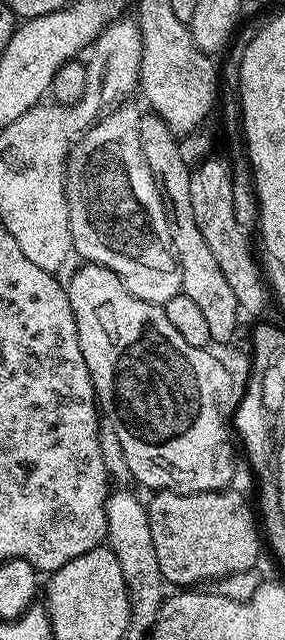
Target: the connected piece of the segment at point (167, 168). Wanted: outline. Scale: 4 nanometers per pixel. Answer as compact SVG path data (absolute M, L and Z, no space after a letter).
M153 113L143 114L140 121L140 149L144 149L144 161L148 161L148 169L152 169L152 177L158 190L162 192L162 204L166 210L168 233L172 237L174 255L182 269L181 294L192 297L192 301L208 320L210 338L215 344L226 343L234 335L238 327L240 308L224 273L220 273L220 264L204 241L204 233L200 233L196 225L196 216L192 213L192 193L190 192L191 167L180 157L179 136L172 128Z

